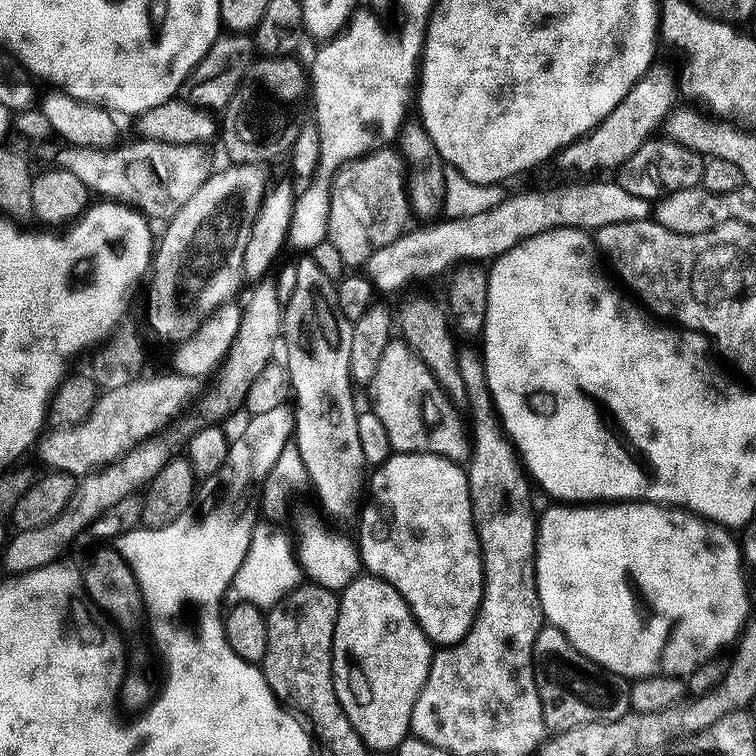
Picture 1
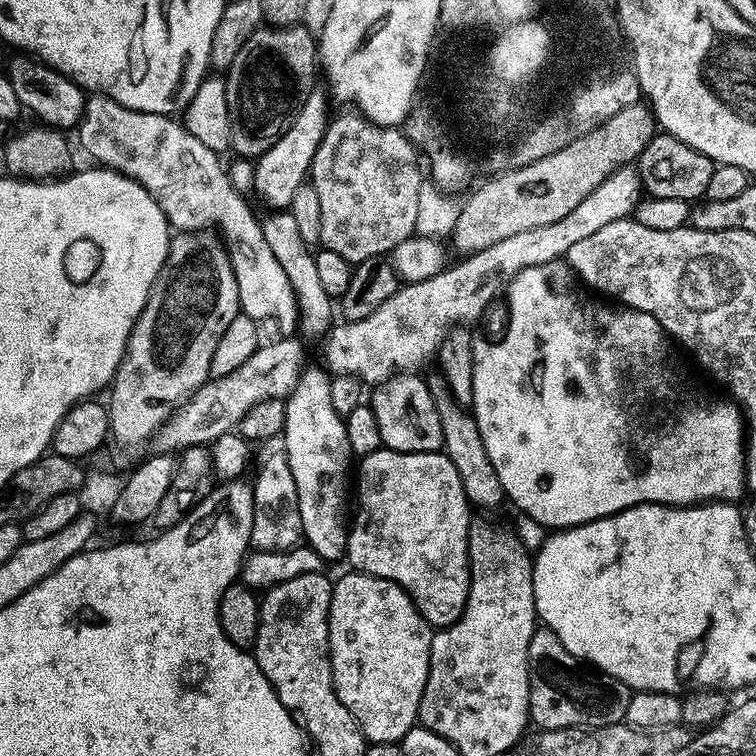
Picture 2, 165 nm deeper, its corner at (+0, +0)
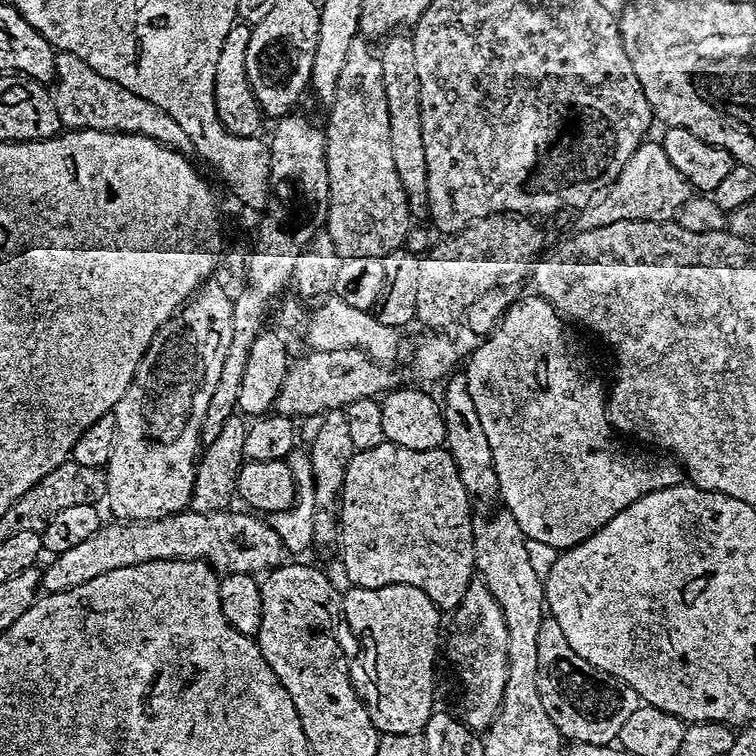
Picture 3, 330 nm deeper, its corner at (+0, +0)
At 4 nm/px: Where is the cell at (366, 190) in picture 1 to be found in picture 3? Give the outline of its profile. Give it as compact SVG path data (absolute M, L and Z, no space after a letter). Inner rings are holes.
M364 38L356 39L350 46L336 97L327 112L328 124L324 134L328 171L326 230L330 238L334 238L334 246L342 258L383 258L405 243L410 213L402 178L398 178L398 166L394 166L382 62Z

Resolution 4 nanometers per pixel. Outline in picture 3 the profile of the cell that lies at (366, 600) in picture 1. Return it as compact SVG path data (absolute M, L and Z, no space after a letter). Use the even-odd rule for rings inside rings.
M387 584L381 588L349 587L343 593L344 620L360 643L360 653L351 665L352 685L356 688L377 732L390 734L423 733L426 722L434 711L432 695L436 692L436 647L441 647L441 609L418 586Z

